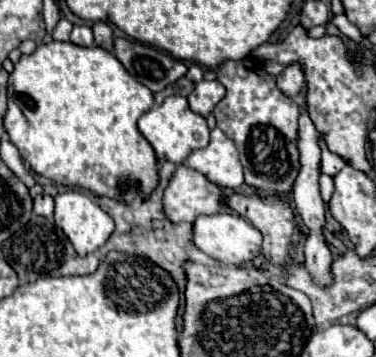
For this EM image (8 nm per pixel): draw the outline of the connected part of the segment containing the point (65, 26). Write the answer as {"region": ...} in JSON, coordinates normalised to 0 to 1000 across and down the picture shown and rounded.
{"region":[[[162,50],[138,92],[141,109],[154,115],[184,115],[191,78],[194,67],[189,62],[173,50]]]}

